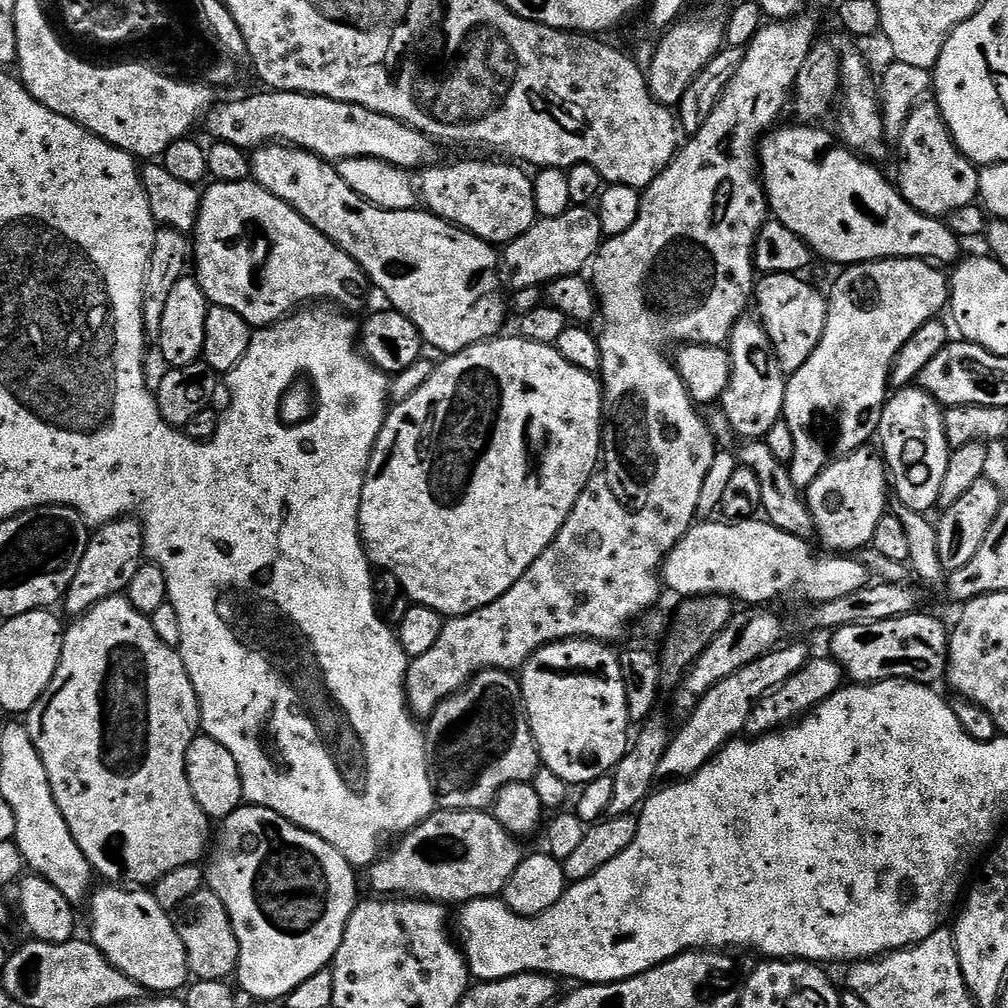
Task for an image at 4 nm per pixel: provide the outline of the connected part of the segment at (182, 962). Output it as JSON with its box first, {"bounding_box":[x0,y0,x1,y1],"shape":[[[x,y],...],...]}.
{"bounding_box":[88,886,190,993],"shape":[[[128,886],[100,887],[91,893],[92,905],[88,908],[88,916],[92,919],[92,933],[90,933],[92,943],[98,950],[102,950],[102,954],[115,968],[122,970],[122,974],[134,978],[134,982],[141,984],[149,993],[179,993],[189,983],[190,973],[186,958],[186,946],[182,946],[177,921],[173,917],[172,920],[168,917],[171,916],[169,909],[163,908],[156,900],[155,895],[148,890],[133,890]]]}

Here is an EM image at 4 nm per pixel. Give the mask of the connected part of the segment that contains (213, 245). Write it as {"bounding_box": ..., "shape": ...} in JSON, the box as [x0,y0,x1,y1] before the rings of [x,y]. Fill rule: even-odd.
{"bounding_box":[194,179,370,329],"shape":[[[251,179],[242,182],[212,182],[203,189],[200,209],[198,210],[198,222],[194,233],[194,275],[202,286],[209,305],[234,310],[234,314],[242,314],[242,318],[253,329],[269,328],[271,324],[276,324],[278,321],[293,315],[301,306],[308,306],[313,302],[331,302],[349,313],[356,314],[356,311],[363,306],[368,292],[370,293],[368,275],[358,266],[358,262],[354,262],[354,258],[350,258],[350,254],[346,254],[332,240],[327,240],[319,230],[310,226],[310,222],[306,222],[306,218],[302,218],[302,214],[298,214],[290,205],[282,202],[282,198],[274,198],[274,194],[270,194],[263,186]]]}

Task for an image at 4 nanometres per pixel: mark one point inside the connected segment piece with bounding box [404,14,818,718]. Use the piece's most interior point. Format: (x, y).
(682, 274)

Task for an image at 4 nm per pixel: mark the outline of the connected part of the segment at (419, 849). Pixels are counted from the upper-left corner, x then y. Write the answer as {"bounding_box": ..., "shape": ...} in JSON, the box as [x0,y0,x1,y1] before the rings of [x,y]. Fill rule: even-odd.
{"bounding_box":[367,810,522,906],"shape":[[[437,810],[427,816],[417,828],[403,837],[404,840],[392,853],[381,855],[376,863],[367,869],[368,884],[373,893],[384,898],[415,898],[430,900],[445,906],[463,906],[469,900],[487,900],[503,893],[514,870],[518,870],[522,859],[521,841],[511,836],[497,822],[491,811],[454,812]]]}

